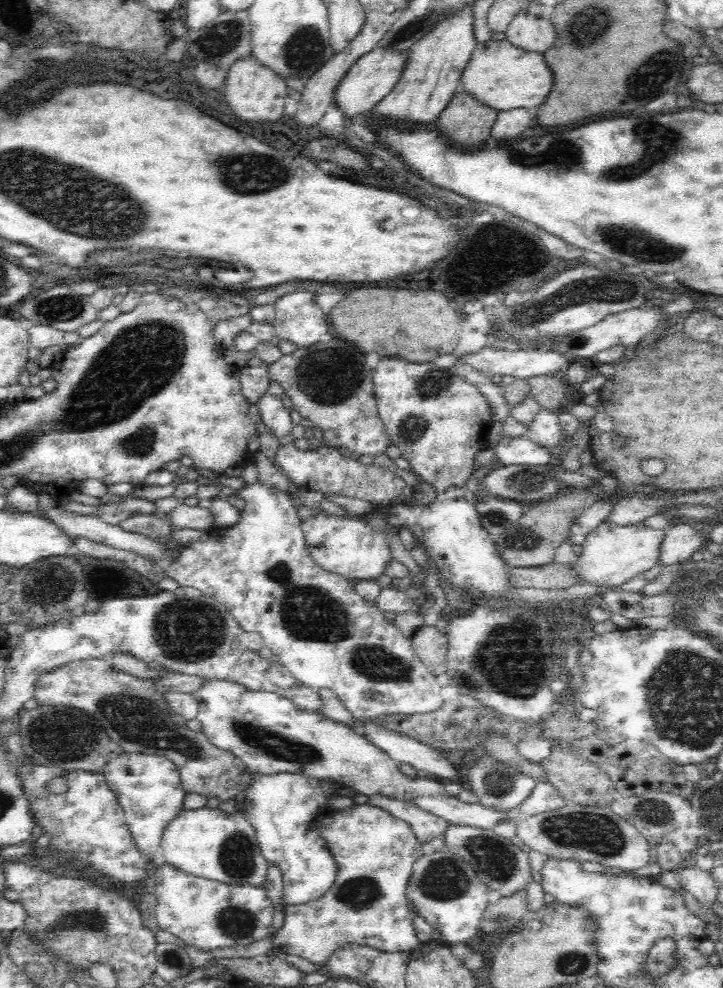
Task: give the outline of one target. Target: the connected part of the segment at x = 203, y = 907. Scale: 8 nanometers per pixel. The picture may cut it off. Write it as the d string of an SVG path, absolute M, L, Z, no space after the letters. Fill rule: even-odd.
M168 864L154 868L151 881L159 930L178 936L190 946L210 952L217 948L248 946L271 932L275 908L266 897L264 886L226 884L198 878Z

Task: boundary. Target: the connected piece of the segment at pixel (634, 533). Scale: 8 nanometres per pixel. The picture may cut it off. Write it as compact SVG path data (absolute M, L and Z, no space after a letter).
M608 521L602 522L594 532L586 536L577 560L570 562L570 567L574 569L574 575L576 575L576 584L592 584L597 586L601 593L604 590L619 588L639 574L653 569L658 565L658 554L660 554L660 544L662 544L664 533L663 530L654 530L642 523L632 526L614 526Z

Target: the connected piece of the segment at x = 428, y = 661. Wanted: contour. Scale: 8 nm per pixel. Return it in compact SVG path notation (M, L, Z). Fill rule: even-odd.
M422 625L411 641L416 656L434 676L447 672L447 638L437 626Z

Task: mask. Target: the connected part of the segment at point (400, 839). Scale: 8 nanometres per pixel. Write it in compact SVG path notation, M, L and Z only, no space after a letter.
M370 803L359 804L351 809L335 811L334 816L322 820L322 837L336 861L337 875L334 884L322 898L308 901L302 905L287 904L283 927L272 939L273 947L282 953L306 958L308 962L322 965L332 950L344 942L361 944L384 952L417 953L426 944L418 940L413 918L415 913L406 900L407 886L414 863L424 856L428 846L419 842L412 828L402 820L395 818L388 811Z

